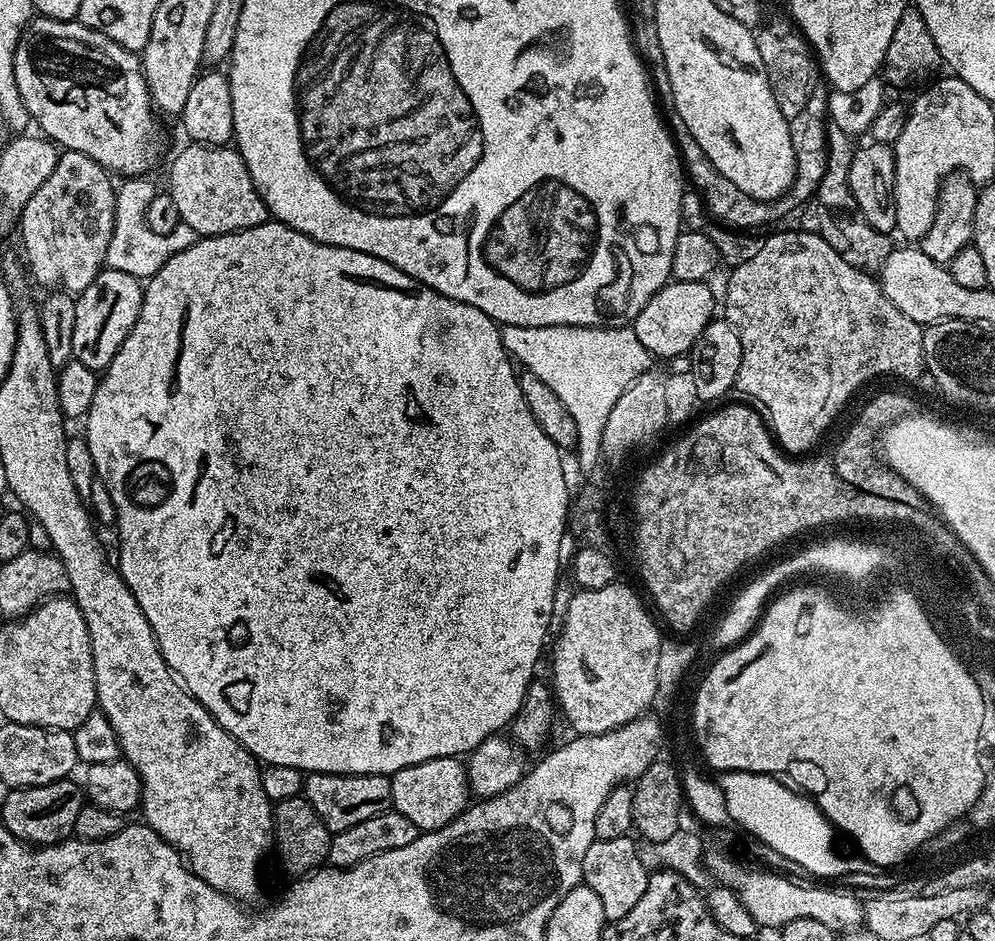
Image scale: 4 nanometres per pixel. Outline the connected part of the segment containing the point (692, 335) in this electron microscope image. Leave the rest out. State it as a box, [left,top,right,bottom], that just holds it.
[631,279,718,357]

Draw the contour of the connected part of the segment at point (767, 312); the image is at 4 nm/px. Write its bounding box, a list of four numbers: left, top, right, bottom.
[722,232,925,454]

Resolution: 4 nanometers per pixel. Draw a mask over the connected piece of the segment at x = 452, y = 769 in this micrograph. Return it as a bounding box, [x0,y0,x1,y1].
[392,756,470,832]

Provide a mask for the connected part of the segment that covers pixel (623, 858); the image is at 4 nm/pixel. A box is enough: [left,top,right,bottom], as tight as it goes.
[582,835,650,921]

